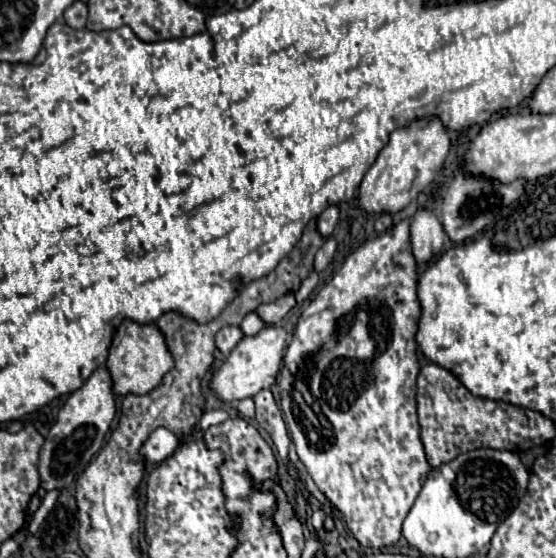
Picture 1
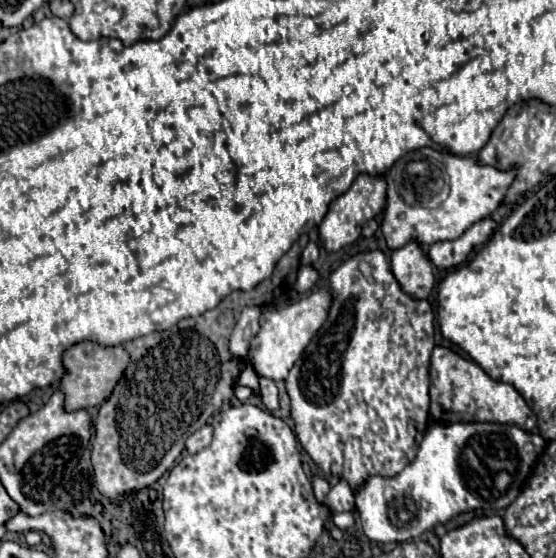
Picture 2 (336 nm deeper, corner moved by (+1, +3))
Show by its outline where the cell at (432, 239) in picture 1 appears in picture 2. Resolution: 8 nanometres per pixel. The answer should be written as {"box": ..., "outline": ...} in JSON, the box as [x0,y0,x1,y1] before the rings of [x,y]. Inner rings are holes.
{"box":[390,242,434,300],"outline":[[[416,242],[394,250],[390,256],[390,270],[400,284],[400,288],[416,300],[428,298],[434,288],[432,264]]]}

